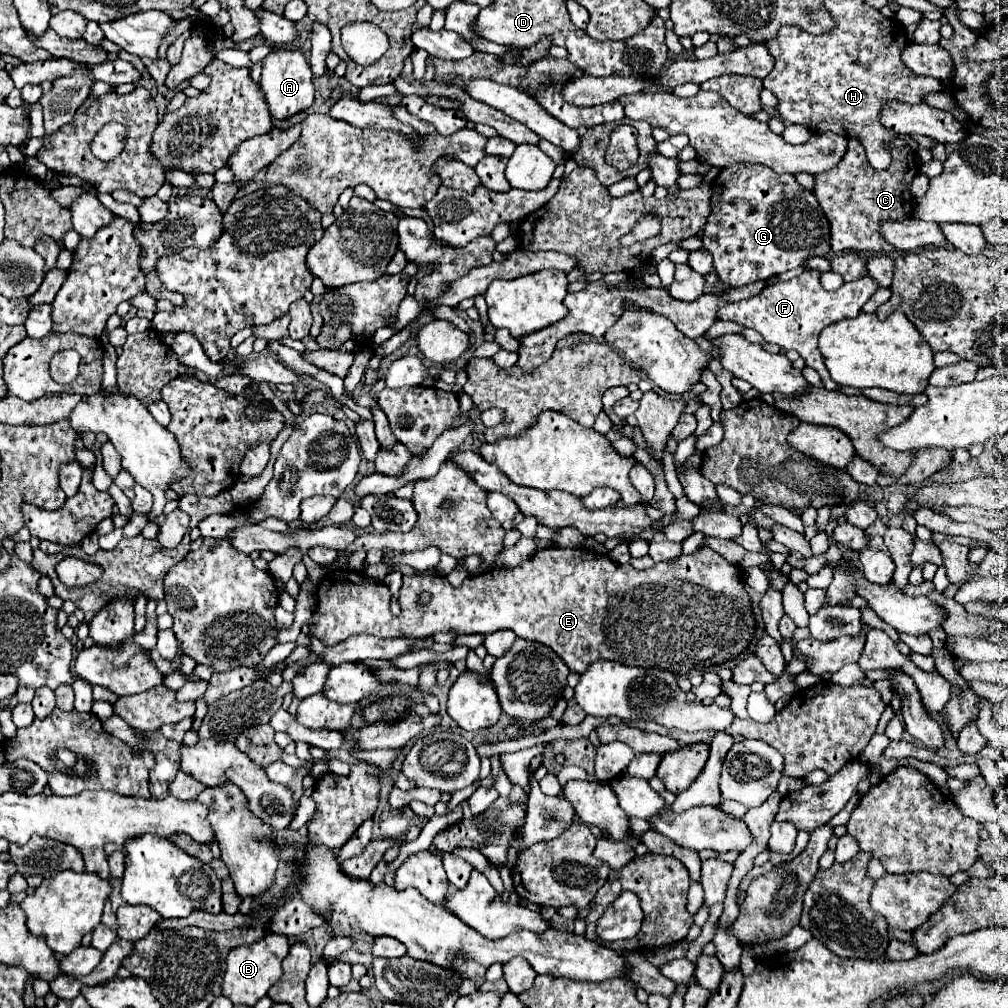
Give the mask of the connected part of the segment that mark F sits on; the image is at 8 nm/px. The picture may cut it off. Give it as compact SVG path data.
M803 273L791 281L769 285L759 295L755 295L751 299L723 305L719 309L719 319L737 321L743 327L751 327L751 329L759 331L767 343L775 343L785 351L787 349L797 351L805 359L807 367L813 367L821 375L823 387L829 391L835 391L837 383L829 377L829 371L825 367L825 359L817 349L817 337L827 325L859 315L861 307L869 301L869 297L877 289L879 289L879 285L875 283L875 279L865 275L857 281L843 283L837 291L825 291L819 283L817 273Z

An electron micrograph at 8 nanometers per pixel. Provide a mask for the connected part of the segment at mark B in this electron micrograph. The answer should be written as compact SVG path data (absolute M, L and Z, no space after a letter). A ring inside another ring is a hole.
M267 933L263 939L251 943L251 945L241 945L227 955L227 973L223 979L223 995L231 999L233 1003L243 1003L243 1005L255 1005L261 997L267 995L269 987L275 985L281 979L281 963L289 953L289 941L285 935L275 935Z

